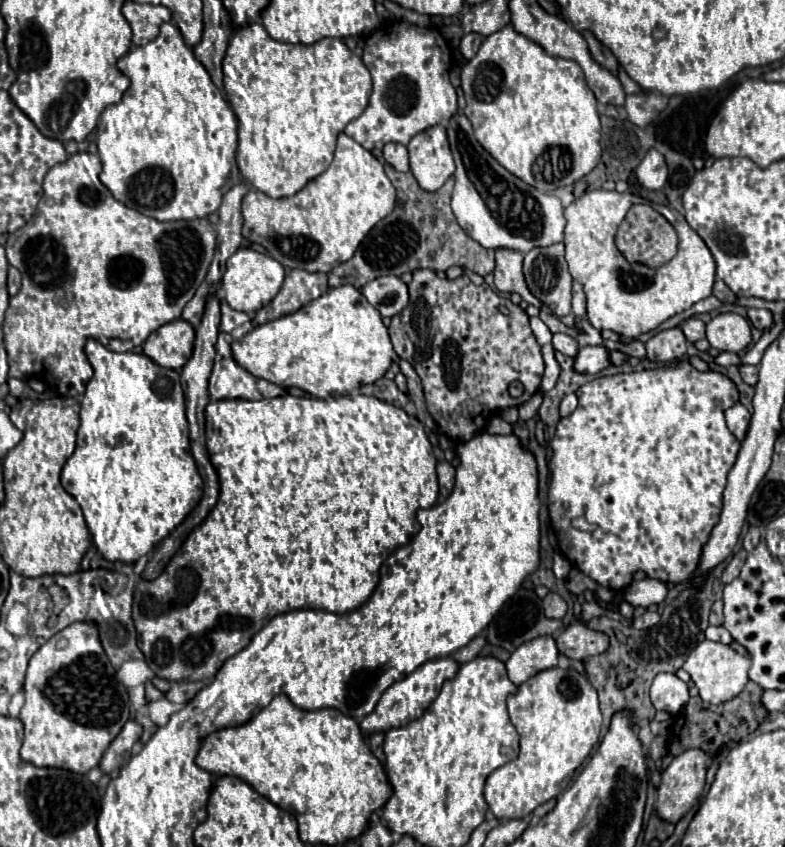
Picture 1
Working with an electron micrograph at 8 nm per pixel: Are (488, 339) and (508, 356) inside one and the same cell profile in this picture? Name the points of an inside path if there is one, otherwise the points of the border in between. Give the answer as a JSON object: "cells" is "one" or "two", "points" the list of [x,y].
{"cells":"one","points":[[501,344]]}

